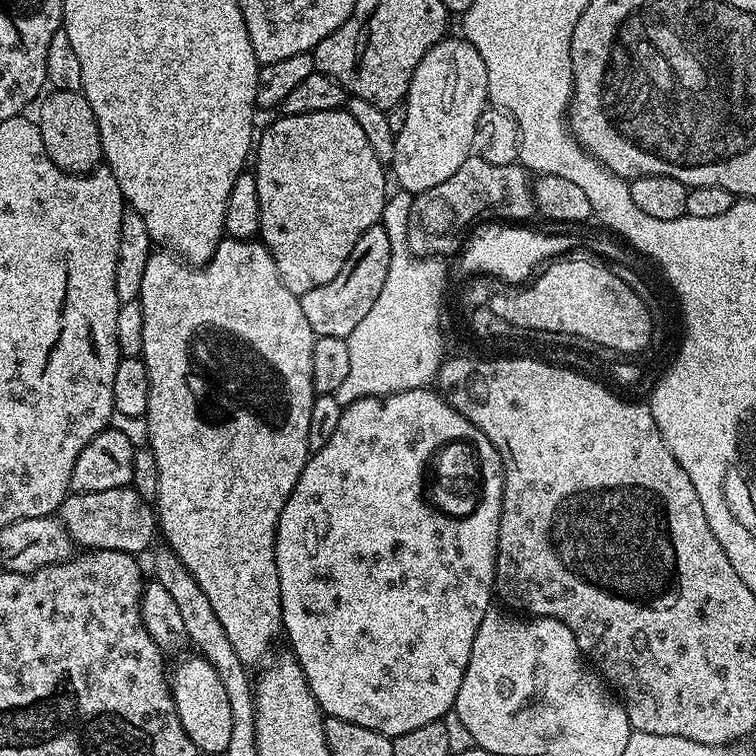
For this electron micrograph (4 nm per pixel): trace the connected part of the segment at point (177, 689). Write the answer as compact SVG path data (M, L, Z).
M199 654L191 655L170 672L174 706L178 710L182 730L186 730L197 750L223 754L230 743L230 701L226 699L226 686L222 686L218 673L208 660Z

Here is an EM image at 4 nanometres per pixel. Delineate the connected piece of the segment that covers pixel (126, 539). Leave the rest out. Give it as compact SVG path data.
M131 488L72 492L65 496L58 509L58 519L84 550L118 550L141 554L153 547L152 539L158 536L158 521L153 505Z

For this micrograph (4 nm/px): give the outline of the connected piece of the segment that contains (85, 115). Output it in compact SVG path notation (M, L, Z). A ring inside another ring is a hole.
M52 90L43 97L43 100L44 105L40 108L38 123L42 134L42 146L46 146L46 154L50 154L50 158L63 172L77 174L91 172L101 163L104 151L102 138L98 134L98 122L94 118L94 110L90 110L90 102L85 98L83 91Z

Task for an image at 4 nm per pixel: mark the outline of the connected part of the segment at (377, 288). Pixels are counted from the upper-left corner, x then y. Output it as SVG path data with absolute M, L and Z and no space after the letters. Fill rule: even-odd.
M383 226L366 230L362 238L350 250L350 258L346 258L346 266L326 282L326 286L314 286L306 295L300 297L302 314L306 314L306 322L310 322L317 336L330 338L346 338L370 314L370 306L378 302L378 294L382 294L382 286L386 286L386 274L390 270L390 238Z

